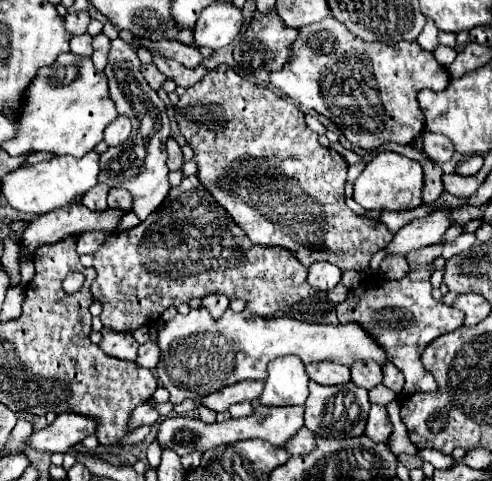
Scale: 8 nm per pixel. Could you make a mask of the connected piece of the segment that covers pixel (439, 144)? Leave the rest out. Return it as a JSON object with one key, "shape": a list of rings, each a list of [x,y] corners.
{"shape":[[[426,132],[426,136],[424,136],[424,152],[436,164],[444,164],[444,162],[452,160],[456,154],[452,142],[446,136],[432,134],[432,132]]]}

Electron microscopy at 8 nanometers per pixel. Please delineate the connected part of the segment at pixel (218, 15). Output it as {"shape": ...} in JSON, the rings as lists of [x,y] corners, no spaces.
{"shape":[[[214,2],[196,20],[194,44],[198,48],[222,48],[230,44],[242,26],[242,10],[232,6],[232,2]]]}

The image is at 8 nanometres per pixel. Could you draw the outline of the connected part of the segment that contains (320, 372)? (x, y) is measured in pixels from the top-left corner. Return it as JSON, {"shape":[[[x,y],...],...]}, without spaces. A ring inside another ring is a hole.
{"shape":[[[320,362],[320,364],[308,364],[306,372],[310,380],[316,384],[346,384],[350,382],[350,370],[342,364],[334,362]]]}

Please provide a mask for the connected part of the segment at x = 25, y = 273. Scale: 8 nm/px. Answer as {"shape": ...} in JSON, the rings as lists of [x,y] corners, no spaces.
{"shape":[[[32,260],[23,261],[20,263],[20,274],[22,278],[21,285],[28,286],[35,274],[35,267]]]}

